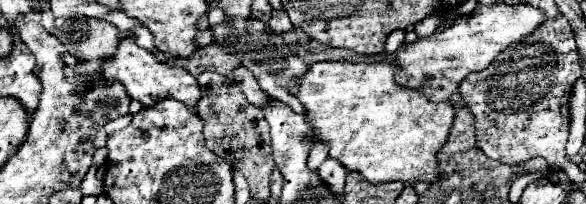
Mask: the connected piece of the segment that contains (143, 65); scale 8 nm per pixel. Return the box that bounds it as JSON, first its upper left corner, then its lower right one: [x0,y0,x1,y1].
[104,39,202,113]

